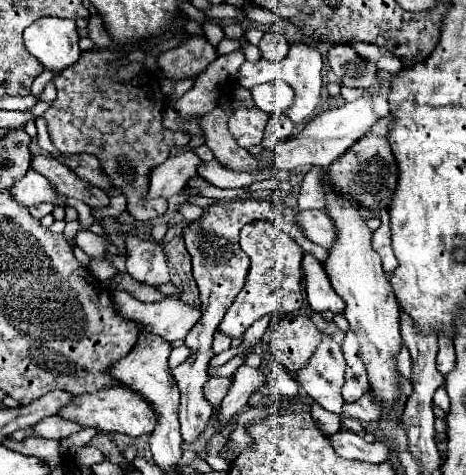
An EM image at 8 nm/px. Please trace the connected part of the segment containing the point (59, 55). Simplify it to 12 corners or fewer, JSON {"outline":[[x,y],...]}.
{"outline":[[44,16],[24,44],[58,74],[82,54],[75,20]]}

